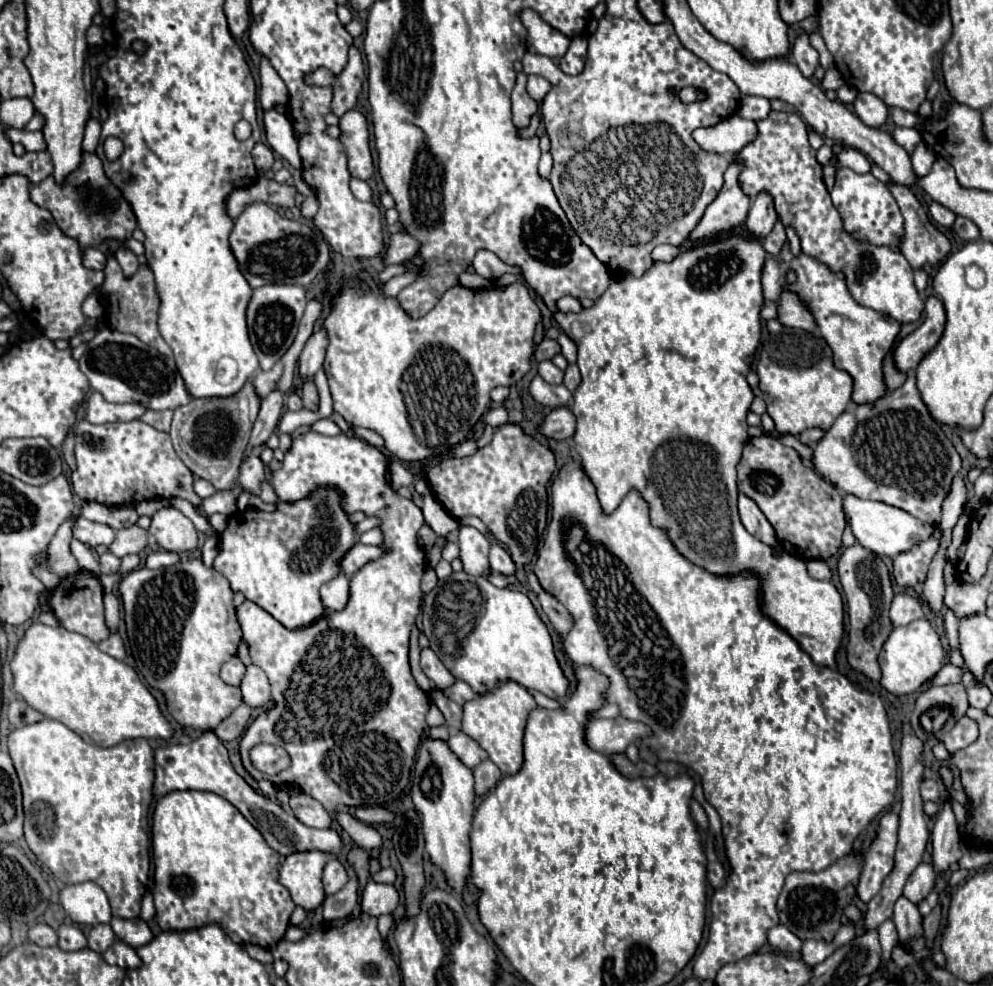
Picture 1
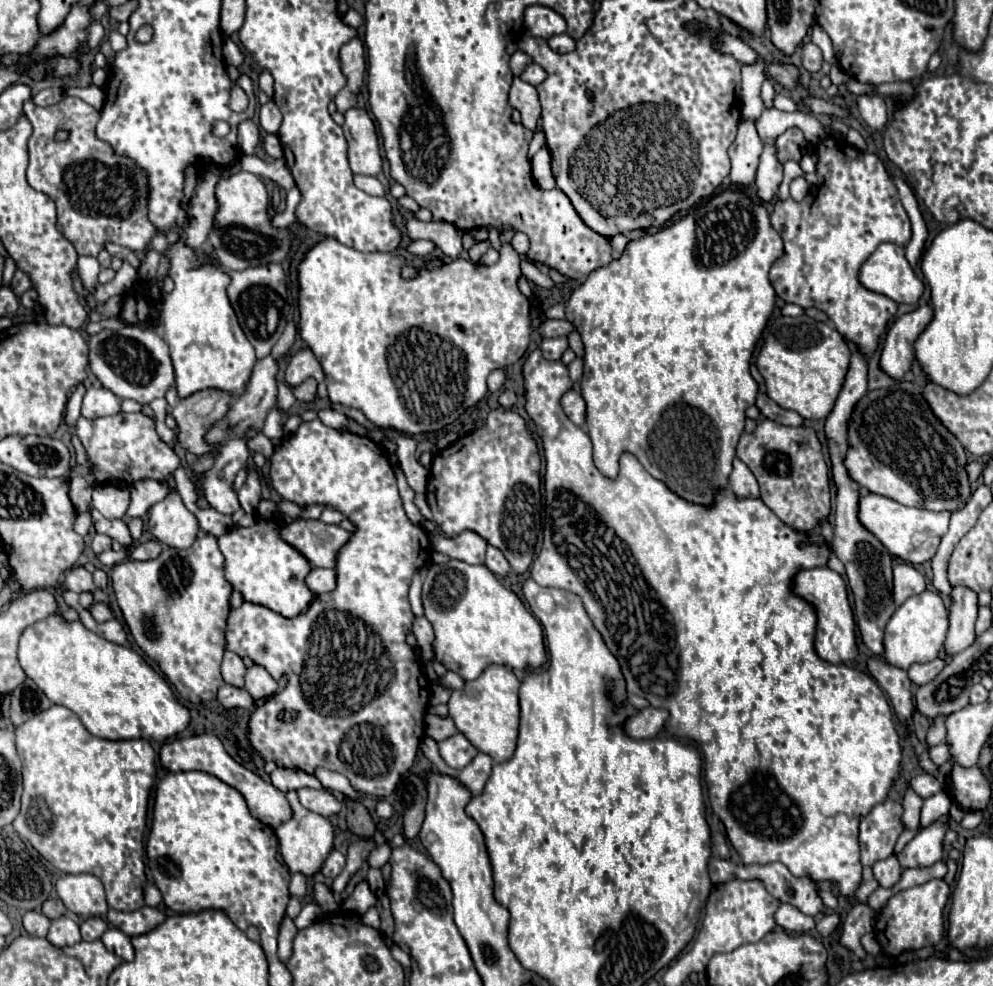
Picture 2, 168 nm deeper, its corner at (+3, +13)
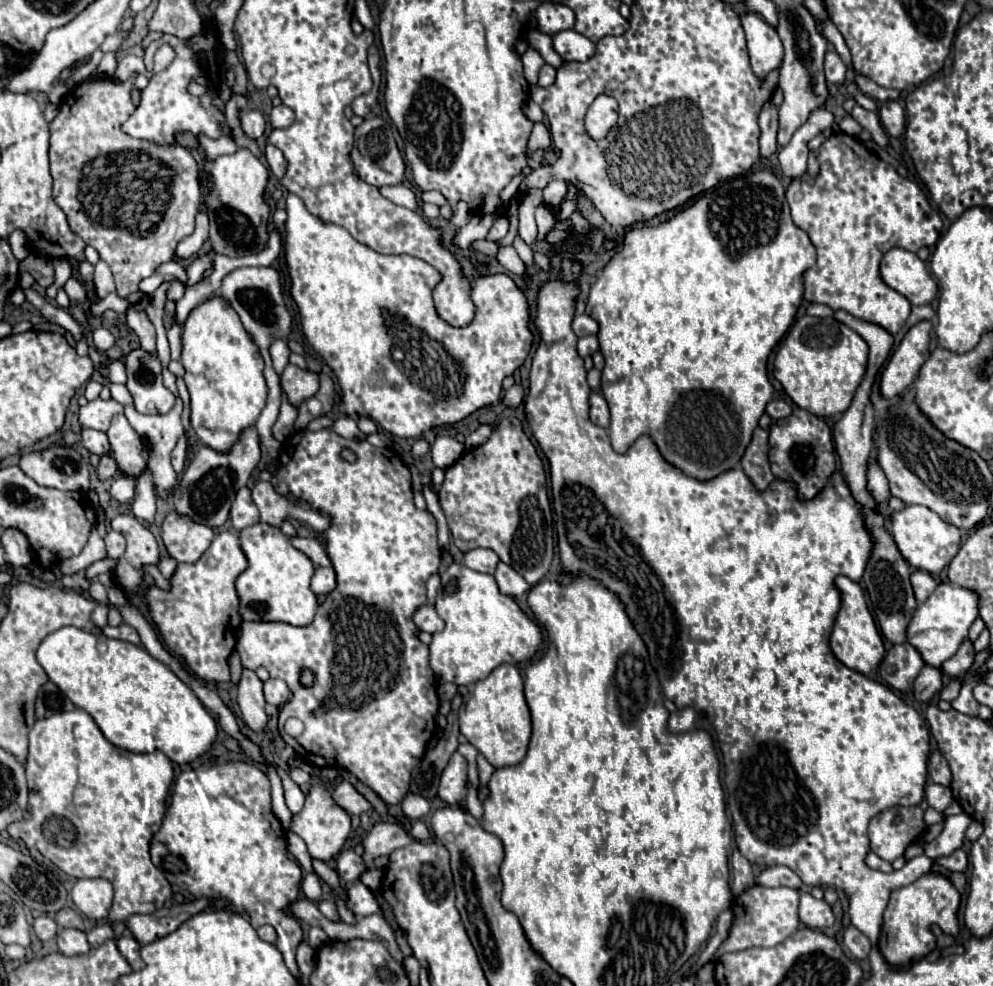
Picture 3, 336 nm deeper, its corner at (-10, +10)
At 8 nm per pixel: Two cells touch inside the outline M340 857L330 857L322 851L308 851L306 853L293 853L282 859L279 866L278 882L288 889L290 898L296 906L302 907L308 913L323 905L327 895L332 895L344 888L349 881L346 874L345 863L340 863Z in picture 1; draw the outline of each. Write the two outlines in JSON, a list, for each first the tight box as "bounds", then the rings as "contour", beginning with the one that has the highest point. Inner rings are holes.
[{"bounds":[278,851,328,913],"contour":[[[322,851],[293,853],[279,866],[278,882],[288,889],[292,902],[308,913],[323,905],[327,896],[322,877],[328,857]]]},{"bounds":[323,857,349,895],"contour":[[[328,857],[326,865],[323,870],[323,887],[326,895],[332,895],[344,888],[347,881],[349,881],[346,874],[345,863],[340,863],[340,857]]]}]

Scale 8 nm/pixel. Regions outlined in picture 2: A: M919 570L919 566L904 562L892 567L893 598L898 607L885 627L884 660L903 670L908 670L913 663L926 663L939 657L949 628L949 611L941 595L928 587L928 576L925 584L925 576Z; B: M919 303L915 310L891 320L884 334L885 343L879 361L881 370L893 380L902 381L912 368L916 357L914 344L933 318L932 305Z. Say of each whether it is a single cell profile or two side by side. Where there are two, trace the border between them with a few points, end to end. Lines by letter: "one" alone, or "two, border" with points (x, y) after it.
A: two, border (927, 587), (919, 593), (911, 595), (898, 607)
B: one

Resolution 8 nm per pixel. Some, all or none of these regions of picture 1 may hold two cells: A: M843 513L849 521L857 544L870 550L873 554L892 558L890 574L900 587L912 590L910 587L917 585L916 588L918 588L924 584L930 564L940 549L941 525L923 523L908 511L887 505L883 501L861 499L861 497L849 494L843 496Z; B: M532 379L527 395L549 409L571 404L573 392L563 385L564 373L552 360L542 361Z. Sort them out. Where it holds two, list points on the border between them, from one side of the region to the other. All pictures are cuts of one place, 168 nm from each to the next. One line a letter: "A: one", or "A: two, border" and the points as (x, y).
A: two, border (933, 524), (929, 536), (916, 542), (907, 550), (899, 552), (892, 558)
B: two, border (538, 374), (547, 382), (562, 384)

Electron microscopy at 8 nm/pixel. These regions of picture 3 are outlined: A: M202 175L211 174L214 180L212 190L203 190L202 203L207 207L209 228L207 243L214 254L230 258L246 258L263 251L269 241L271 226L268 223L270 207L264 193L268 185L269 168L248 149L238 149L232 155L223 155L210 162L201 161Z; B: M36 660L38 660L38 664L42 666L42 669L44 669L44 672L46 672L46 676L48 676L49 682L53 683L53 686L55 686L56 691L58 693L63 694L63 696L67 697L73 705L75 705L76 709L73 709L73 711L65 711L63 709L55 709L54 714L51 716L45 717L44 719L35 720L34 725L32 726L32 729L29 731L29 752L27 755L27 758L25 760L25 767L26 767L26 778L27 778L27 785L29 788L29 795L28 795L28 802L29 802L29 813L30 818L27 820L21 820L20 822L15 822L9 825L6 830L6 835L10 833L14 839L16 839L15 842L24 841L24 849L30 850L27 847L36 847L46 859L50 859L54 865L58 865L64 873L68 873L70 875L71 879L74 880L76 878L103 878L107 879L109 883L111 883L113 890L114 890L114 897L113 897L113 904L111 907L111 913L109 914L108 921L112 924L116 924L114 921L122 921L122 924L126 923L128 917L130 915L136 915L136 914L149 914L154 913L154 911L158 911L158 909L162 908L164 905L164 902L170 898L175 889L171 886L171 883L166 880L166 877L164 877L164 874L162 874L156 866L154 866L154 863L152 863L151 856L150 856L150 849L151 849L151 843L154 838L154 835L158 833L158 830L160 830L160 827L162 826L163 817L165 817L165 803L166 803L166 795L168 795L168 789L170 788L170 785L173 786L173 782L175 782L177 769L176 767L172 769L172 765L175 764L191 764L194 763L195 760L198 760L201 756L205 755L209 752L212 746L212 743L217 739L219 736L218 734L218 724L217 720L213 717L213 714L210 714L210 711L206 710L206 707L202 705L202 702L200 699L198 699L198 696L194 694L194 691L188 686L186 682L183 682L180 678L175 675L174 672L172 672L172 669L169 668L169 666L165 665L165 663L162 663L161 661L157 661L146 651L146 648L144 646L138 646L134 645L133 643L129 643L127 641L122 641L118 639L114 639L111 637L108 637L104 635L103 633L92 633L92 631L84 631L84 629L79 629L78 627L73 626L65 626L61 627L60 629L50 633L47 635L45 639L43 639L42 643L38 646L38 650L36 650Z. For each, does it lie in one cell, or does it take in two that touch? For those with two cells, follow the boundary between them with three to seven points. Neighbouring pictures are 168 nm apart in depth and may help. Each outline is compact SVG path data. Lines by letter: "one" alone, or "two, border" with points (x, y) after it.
A: one
B: two, border (76, 708), (83, 709), (113, 744), (133, 752), (151, 752), (158, 749), (174, 763)

